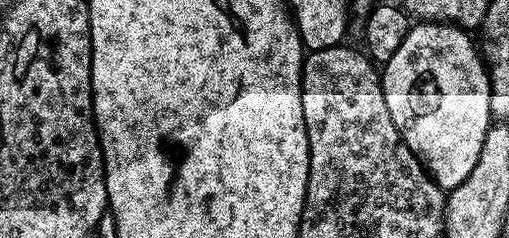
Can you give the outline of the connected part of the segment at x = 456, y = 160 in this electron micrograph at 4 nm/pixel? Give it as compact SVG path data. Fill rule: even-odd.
M419 22L416 23L405 34L405 42L401 42L397 54L393 54L393 58L389 58L387 64L381 68L381 83L383 85L383 93L385 94L385 106L389 106L389 114L393 118L393 122L397 126L397 130L401 134L401 138L409 146L412 154L421 161L424 168L427 169L427 175L435 181L438 188L450 190L461 186L461 182L465 182L465 178L469 178L469 174L473 170L473 166L477 166L479 155L481 154L481 146L485 142L485 134L493 127L493 113L491 110L491 77L488 73L486 63L481 55L480 49L471 41L472 33L461 29L456 24L444 24L442 22Z

